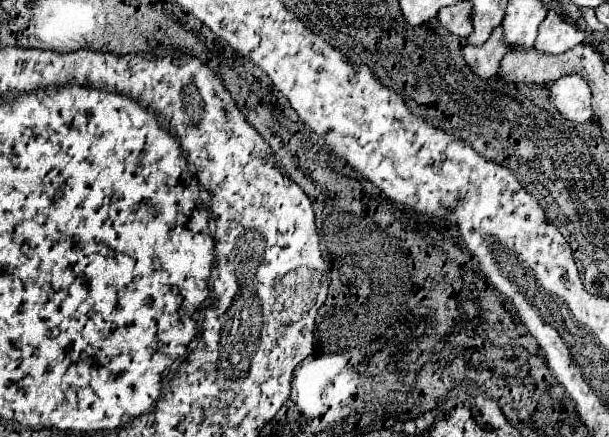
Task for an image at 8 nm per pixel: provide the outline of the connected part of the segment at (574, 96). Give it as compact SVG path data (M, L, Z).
M579 74L555 80L551 86L551 100L555 108L567 116L567 120L581 124L593 118L591 88Z

